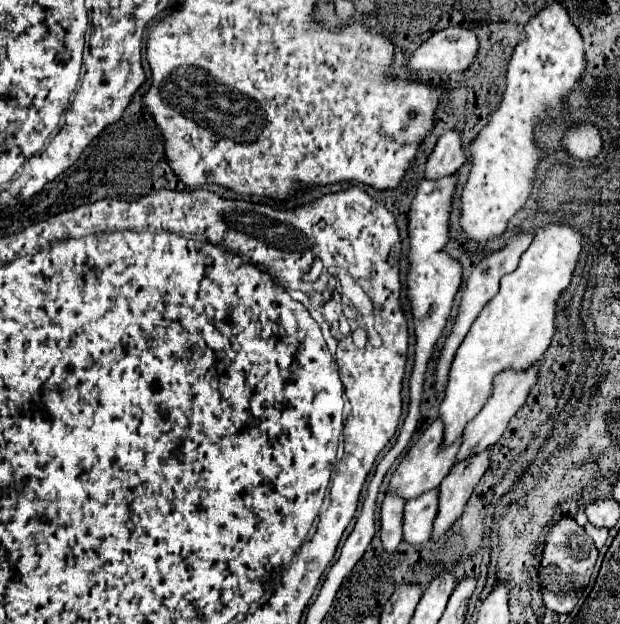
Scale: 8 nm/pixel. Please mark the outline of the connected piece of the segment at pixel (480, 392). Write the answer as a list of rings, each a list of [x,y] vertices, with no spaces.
[[[546,226],[522,254],[518,268],[502,278],[500,292],[474,320],[466,340],[460,344],[454,356],[450,382],[440,404],[440,420],[444,422],[444,448],[462,436],[464,426],[488,402],[494,390],[494,380],[502,370],[512,368],[514,372],[524,372],[542,358],[554,334],[556,298],[570,284],[578,252],[578,232],[574,232],[570,226]]]

